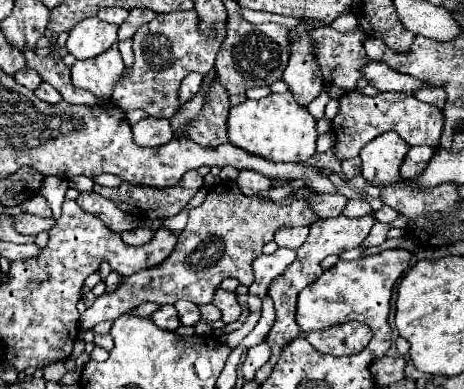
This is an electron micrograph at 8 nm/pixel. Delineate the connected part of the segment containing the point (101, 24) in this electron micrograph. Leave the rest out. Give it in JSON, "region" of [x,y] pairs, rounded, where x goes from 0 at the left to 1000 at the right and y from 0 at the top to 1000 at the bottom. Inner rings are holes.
{"region":[[[185,46],[147,82],[142,123],[168,154],[185,154],[228,134],[250,108],[250,98],[254,98],[250,62],[233,62],[216,46]]]}

